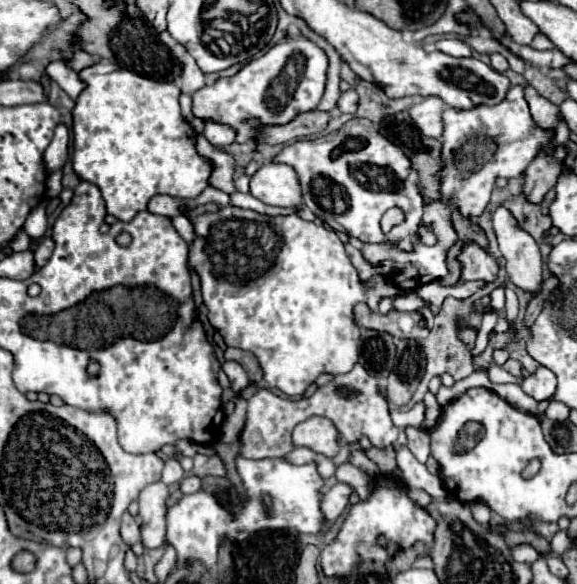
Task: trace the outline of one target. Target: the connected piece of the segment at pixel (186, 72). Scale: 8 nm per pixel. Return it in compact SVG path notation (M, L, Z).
M163 32L161 34L161 42L177 56L177 60L181 64L181 78L179 78L181 92L183 94L193 94L197 90L201 90L205 86L205 76L199 70L199 66L195 64L193 56L175 38L171 38L169 32Z

